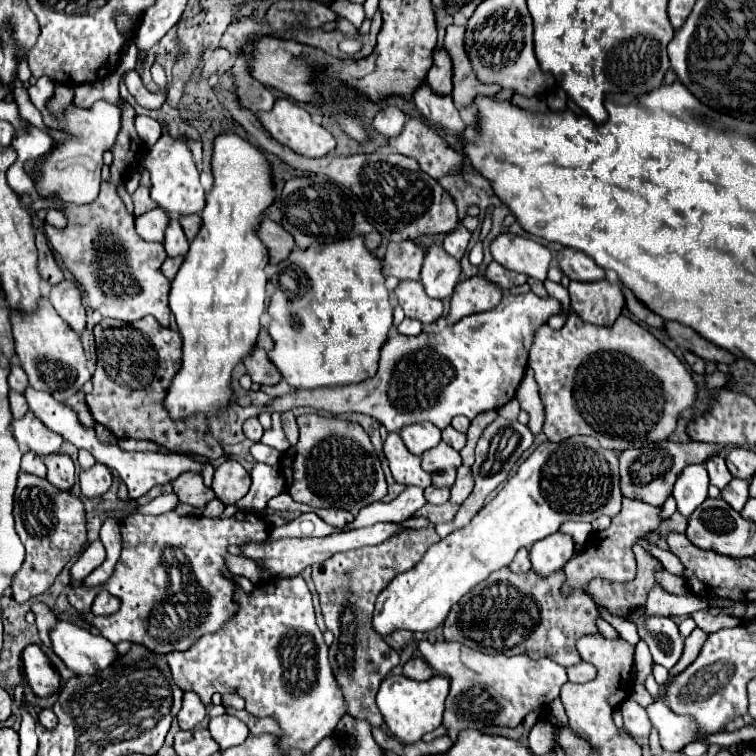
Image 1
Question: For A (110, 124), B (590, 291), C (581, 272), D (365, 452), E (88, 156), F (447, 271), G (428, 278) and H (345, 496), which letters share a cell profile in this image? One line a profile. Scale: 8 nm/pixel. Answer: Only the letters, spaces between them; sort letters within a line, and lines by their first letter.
A E
B
C
D H
F G

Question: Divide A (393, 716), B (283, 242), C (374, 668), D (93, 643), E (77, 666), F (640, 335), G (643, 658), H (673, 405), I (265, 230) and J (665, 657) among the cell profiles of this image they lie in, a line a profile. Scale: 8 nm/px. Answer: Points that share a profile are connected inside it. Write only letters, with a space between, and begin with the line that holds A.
A
B I
C
D E
F H
G
J

